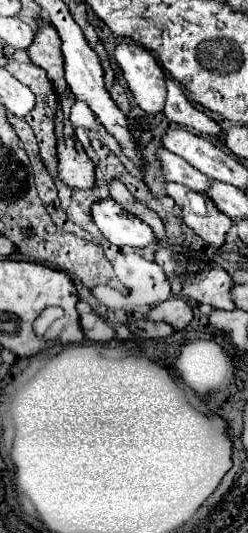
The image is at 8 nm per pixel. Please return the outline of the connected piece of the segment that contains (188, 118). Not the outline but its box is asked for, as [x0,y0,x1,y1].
[163,77,219,135]

